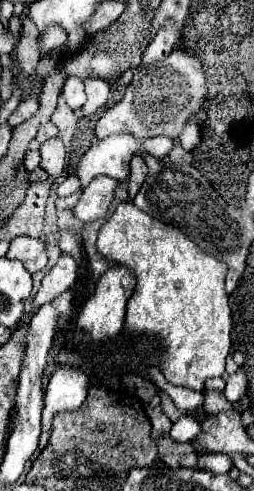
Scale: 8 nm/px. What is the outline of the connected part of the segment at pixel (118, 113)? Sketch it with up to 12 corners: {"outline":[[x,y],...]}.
{"outline":[[177,48],[135,70],[97,138],[177,140],[207,98],[201,60]]}

